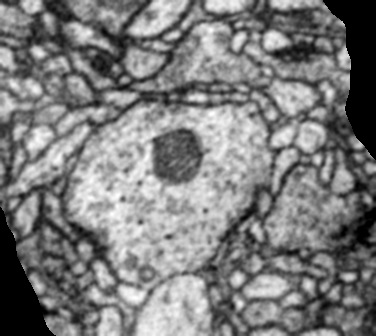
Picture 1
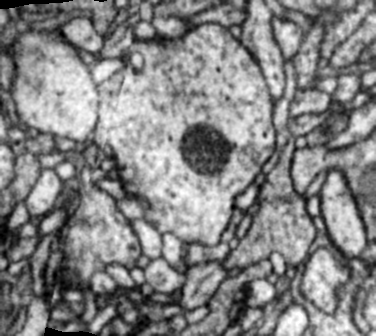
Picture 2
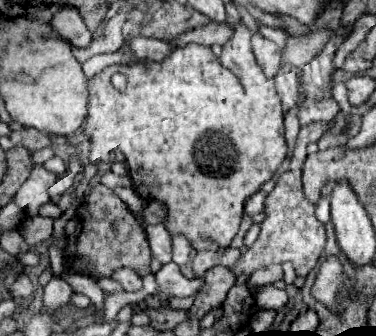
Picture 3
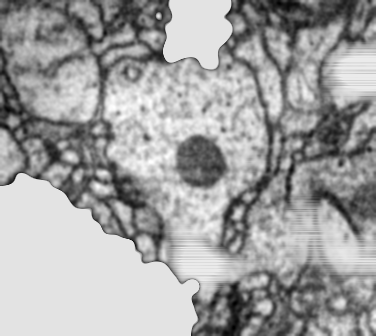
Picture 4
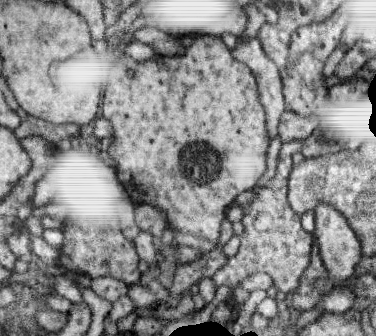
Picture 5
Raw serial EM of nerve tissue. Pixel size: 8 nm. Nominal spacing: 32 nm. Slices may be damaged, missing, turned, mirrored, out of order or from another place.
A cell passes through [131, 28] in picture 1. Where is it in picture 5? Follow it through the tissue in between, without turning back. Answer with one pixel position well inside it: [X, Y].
[340, 249]

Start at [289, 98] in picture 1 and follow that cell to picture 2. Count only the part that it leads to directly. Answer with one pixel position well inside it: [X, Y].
[202, 280]

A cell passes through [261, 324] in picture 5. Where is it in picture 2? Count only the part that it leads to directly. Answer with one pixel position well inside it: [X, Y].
[250, 316]

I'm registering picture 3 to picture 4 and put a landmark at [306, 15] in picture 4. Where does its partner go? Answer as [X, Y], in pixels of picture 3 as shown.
[292, 23]

